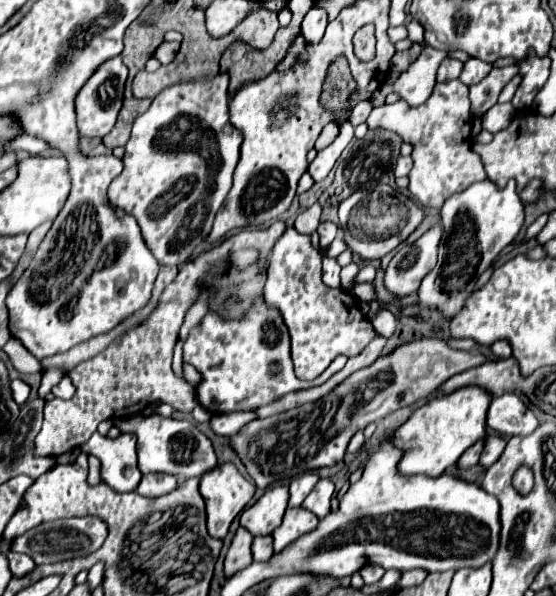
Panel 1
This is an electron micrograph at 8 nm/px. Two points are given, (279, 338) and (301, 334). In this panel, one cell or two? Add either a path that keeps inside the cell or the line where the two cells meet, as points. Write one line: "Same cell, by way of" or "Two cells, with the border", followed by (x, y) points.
Two cells, with the border (266, 301), (268, 305), (276, 307), (282, 314), (290, 332), (292, 361), (296, 376)

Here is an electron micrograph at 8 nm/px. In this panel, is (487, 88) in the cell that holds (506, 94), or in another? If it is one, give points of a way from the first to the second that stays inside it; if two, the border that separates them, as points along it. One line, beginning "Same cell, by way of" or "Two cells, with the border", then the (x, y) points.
Two cells, with the border (497, 103), (499, 95), (501, 91), (504, 89), (504, 87), (510, 82), (510, 80), (513, 77), (519, 74)

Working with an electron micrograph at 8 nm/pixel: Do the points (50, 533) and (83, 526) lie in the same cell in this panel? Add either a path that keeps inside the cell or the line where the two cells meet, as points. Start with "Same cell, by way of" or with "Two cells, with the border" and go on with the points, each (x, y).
Same cell, by way of (65, 526)

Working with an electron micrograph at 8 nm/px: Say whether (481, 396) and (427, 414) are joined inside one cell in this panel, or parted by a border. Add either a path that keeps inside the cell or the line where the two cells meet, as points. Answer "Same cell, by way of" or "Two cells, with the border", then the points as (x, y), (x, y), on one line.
Same cell, by way of (445, 413)

